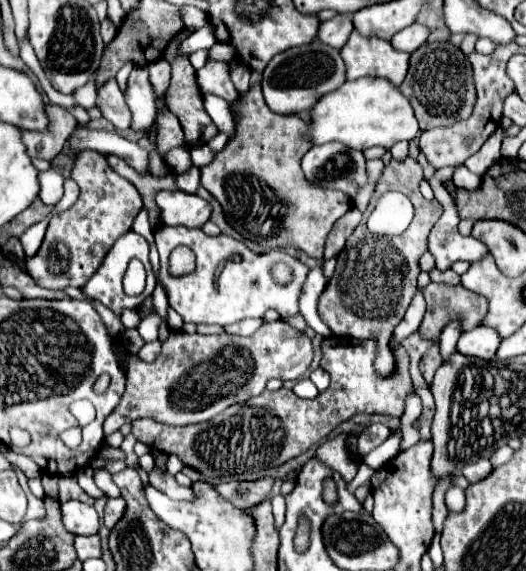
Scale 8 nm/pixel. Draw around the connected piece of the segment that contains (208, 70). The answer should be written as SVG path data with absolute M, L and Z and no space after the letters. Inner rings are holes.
M207 61L207 65L197 71L197 83L201 87L201 93L219 95L227 103L233 103L239 97L229 77L229 65L225 61Z

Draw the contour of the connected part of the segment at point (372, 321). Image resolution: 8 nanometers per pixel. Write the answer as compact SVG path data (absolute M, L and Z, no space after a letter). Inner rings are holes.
M407 157L405 161L395 161L385 167L383 175L377 181L375 195L363 213L361 225L353 231L353 235L347 239L347 245L337 255L337 265L333 279L325 287L323 295L319 297L319 315L327 323L334 336L340 338L375 339L379 343L379 355L375 357L375 369L379 375L386 377L393 371L393 355L389 351L389 337L393 329L401 323L415 291L417 291L417 275L419 275L419 257L425 253L425 239L433 227L433 223L441 217L443 205L433 199L427 201L421 191L419 183L423 179L423 167ZM387 191L401 191L405 193L413 207L415 217L413 223L405 229L405 233L397 237L379 237L375 233L369 233L365 227L365 221L369 213L373 211L375 201L387 193Z

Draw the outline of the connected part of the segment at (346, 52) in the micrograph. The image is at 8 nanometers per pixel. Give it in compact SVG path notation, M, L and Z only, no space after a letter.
M357 31L351 33L347 45L341 49L347 79L359 77L383 77L399 87L407 73L409 55L395 51L389 41L379 37L361 37Z

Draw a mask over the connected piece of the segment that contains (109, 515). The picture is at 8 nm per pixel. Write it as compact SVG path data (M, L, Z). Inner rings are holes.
M109 499L107 505L105 505L105 515L103 515L103 521L105 525L111 529L123 515L123 509L125 509L125 499Z

